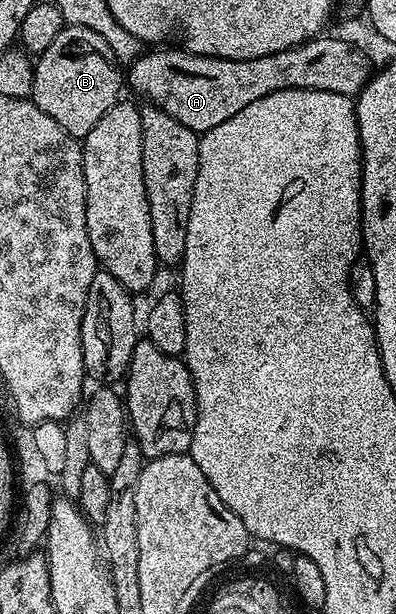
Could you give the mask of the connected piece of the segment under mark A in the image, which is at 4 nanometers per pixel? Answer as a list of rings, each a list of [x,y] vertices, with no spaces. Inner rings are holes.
[[[329,33],[309,39],[307,43],[280,49],[276,53],[268,53],[255,59],[221,59],[181,49],[150,49],[131,62],[128,69],[129,90],[131,87],[136,94],[143,95],[142,99],[147,104],[155,105],[164,113],[168,113],[169,117],[174,117],[176,121],[197,133],[205,133],[216,129],[216,125],[224,125],[228,117],[236,117],[236,113],[240,113],[240,109],[248,109],[252,101],[260,101],[277,91],[308,89],[357,96],[372,74],[370,59],[360,48],[353,47],[346,39],[333,39]]]

